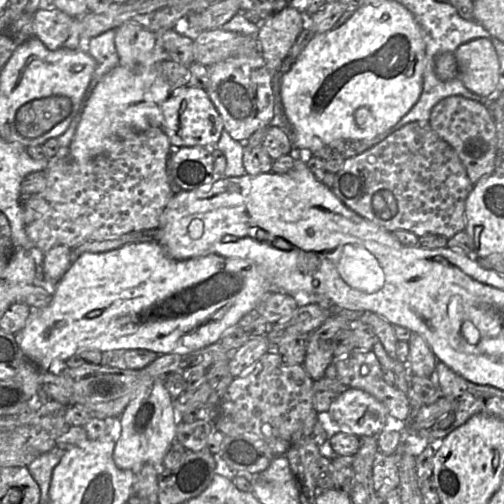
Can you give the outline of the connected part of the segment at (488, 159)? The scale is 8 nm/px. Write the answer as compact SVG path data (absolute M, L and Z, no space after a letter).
M450 96L438 102L432 109L429 123L436 134L458 154L470 182L474 185L495 170L496 135L498 124L486 106L461 96Z

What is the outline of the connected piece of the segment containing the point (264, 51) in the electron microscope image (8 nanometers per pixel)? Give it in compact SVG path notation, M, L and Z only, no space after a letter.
M291 6L262 20L258 32L260 53L272 74L277 74L303 28L304 14Z

